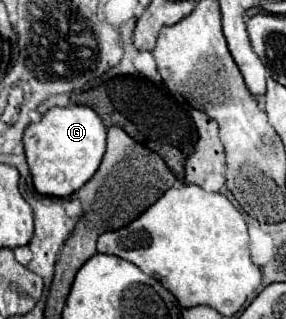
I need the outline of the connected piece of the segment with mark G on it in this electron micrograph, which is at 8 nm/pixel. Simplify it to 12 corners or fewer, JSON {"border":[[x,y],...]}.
{"border":[[51,107],[23,145],[35,191],[69,197],[101,165],[107,129]]}

